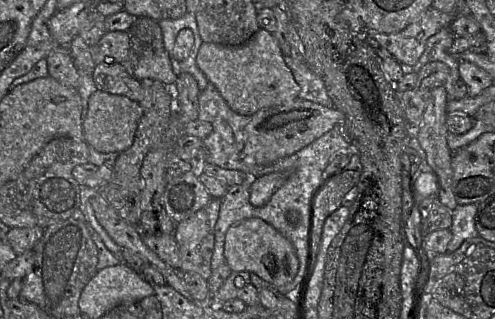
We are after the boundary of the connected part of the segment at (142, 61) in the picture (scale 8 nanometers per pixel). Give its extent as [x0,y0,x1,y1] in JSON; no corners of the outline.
[129,17,177,87]

